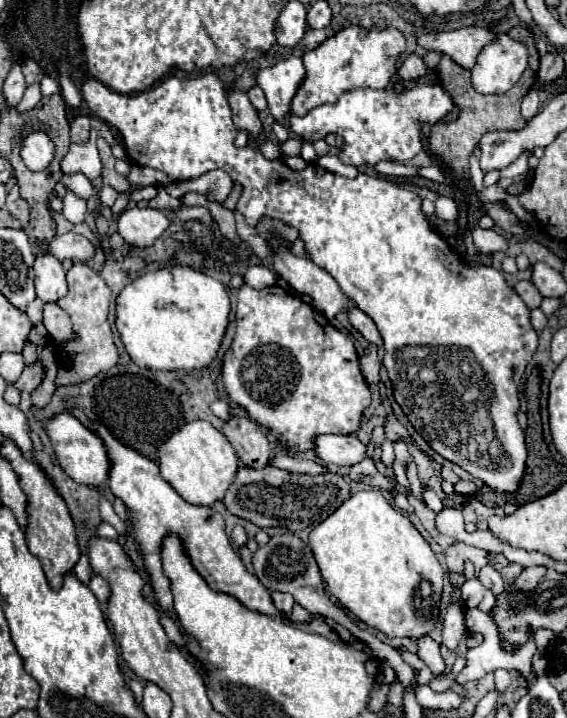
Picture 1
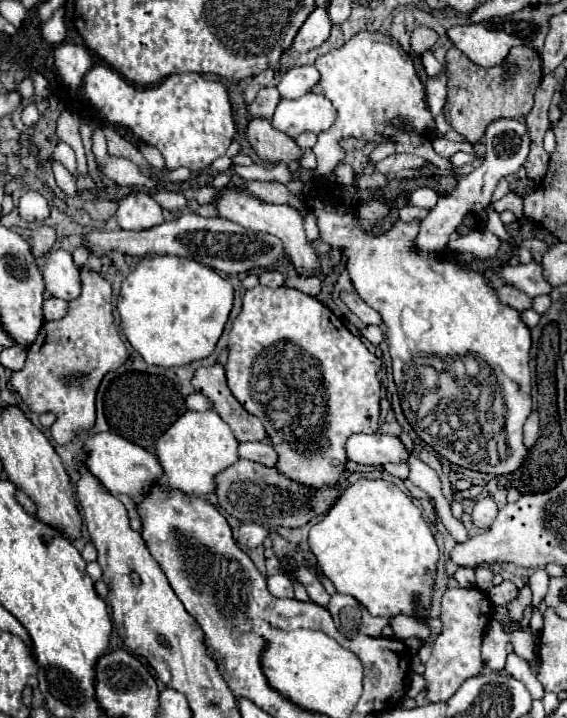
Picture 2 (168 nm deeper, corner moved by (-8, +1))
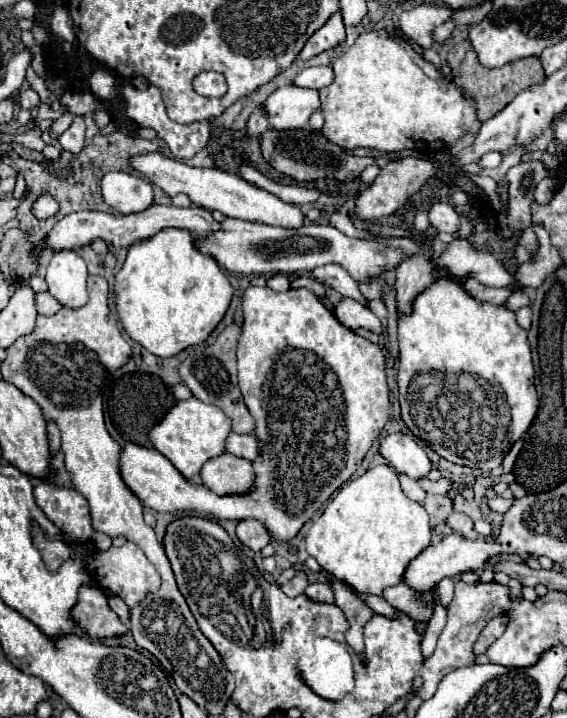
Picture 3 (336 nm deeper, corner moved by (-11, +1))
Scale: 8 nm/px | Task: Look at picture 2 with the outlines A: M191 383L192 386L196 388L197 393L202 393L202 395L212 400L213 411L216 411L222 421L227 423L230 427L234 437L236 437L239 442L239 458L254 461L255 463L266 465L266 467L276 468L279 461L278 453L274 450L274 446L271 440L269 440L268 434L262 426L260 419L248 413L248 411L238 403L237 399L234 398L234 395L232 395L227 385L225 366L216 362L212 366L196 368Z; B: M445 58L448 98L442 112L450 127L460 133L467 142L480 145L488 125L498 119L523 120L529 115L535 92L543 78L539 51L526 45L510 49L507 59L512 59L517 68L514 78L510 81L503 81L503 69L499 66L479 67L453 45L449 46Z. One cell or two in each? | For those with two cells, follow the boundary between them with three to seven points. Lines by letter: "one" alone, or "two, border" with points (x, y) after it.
A: two, border (268, 440), (253, 441), (239, 443)
B: one

